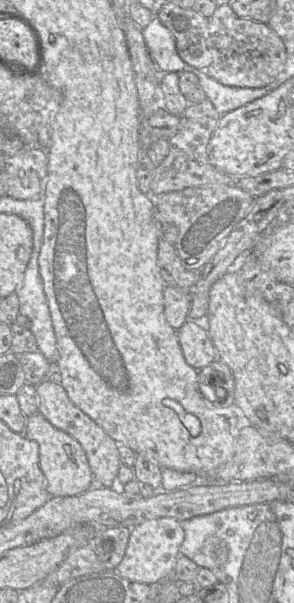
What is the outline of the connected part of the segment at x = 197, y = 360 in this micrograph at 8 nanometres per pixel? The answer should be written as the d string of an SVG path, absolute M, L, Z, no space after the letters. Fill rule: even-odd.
M187 320L177 334L185 361L197 371L218 359L208 331L199 322Z

